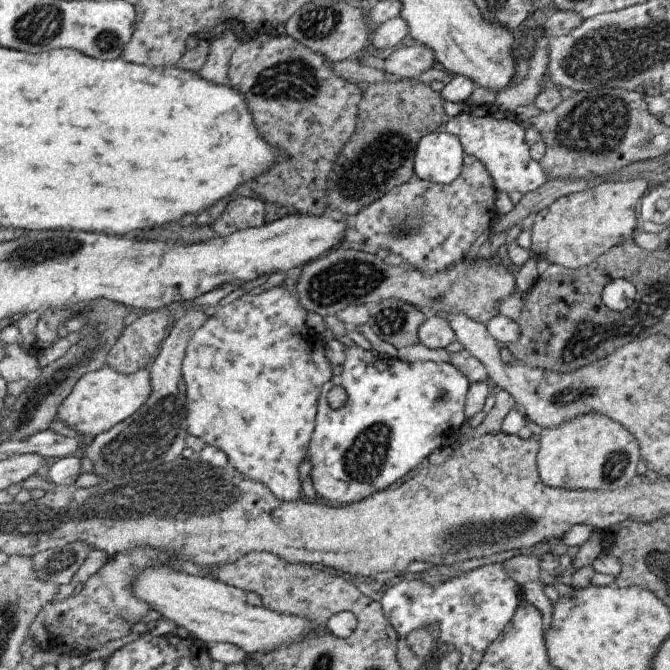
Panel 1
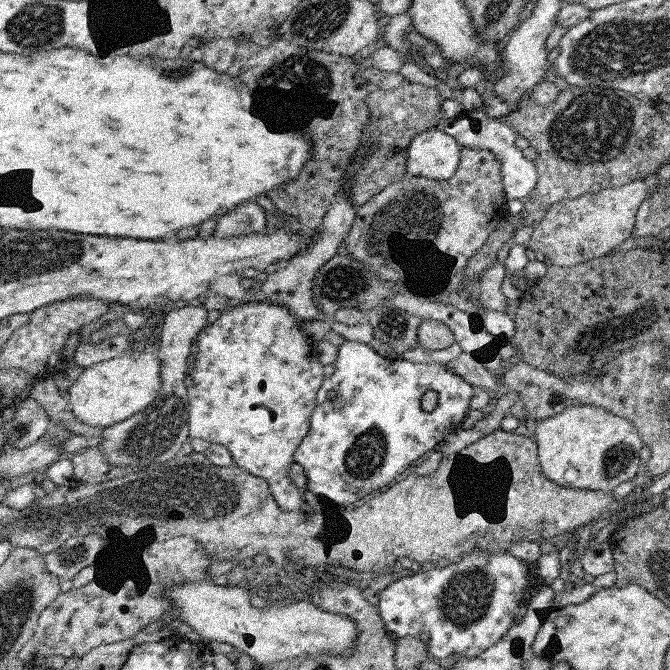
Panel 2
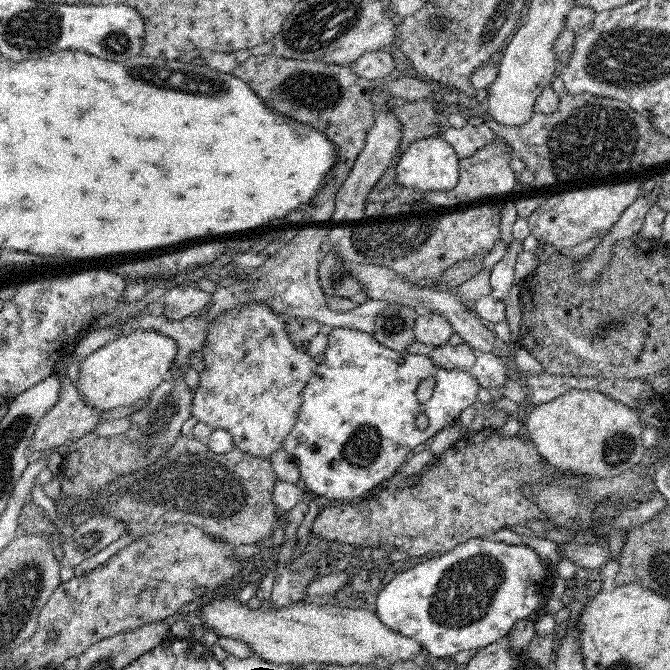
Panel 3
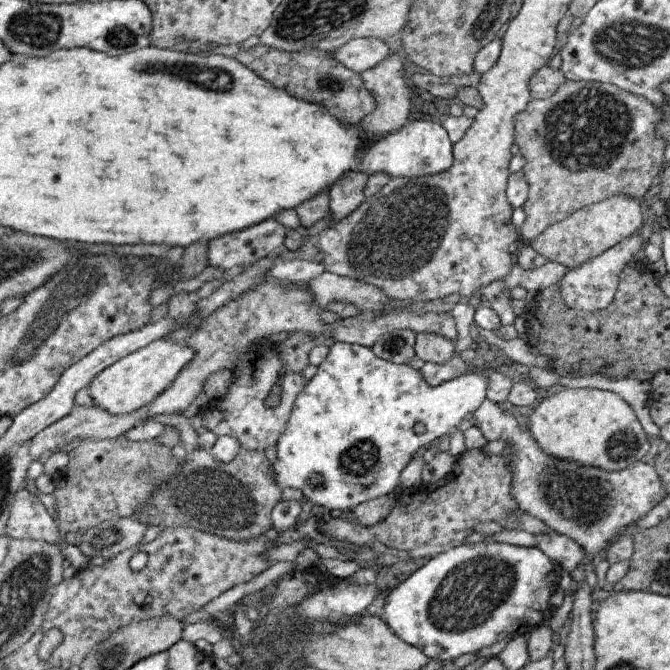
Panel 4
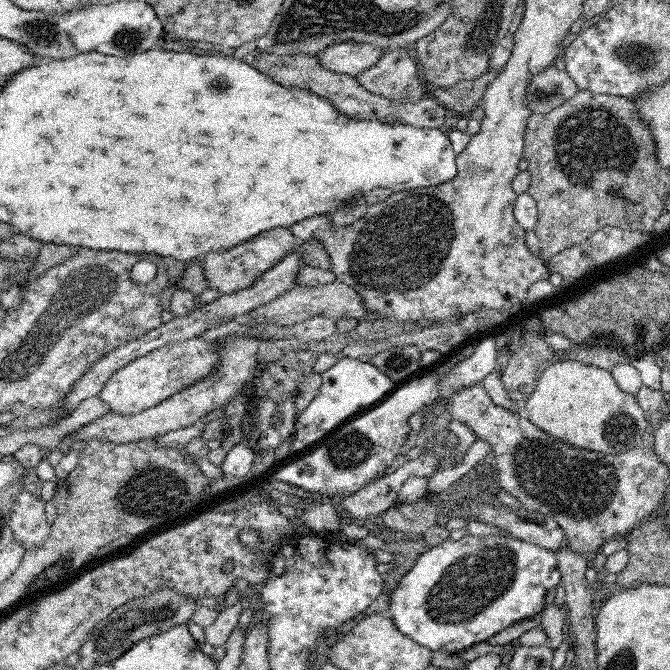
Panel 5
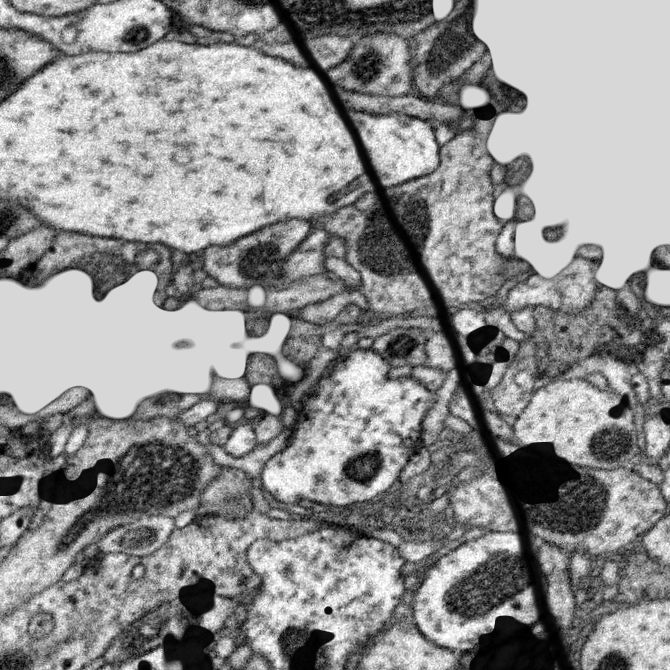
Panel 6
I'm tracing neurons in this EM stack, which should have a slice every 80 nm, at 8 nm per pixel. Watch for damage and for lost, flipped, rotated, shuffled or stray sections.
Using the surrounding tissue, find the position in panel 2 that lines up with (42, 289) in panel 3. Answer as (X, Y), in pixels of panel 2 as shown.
(47, 313)

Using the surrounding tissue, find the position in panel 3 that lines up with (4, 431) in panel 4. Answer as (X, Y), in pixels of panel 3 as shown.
(2, 421)

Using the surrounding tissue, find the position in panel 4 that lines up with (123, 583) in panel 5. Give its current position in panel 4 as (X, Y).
(131, 599)

